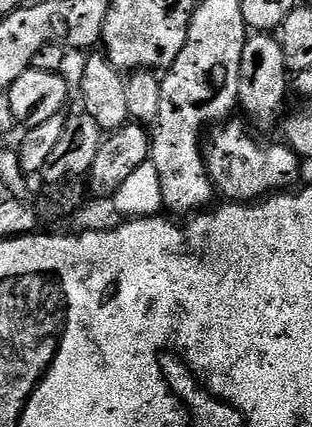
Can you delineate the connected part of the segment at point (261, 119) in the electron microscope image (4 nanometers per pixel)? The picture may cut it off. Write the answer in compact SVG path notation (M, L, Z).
M251 32L244 43L244 56L240 59L238 88L238 104L245 120L255 130L270 129L278 120L279 124L284 117L282 108L286 105L286 88L289 90L291 85L292 77L284 63L284 51L280 47L277 36Z

